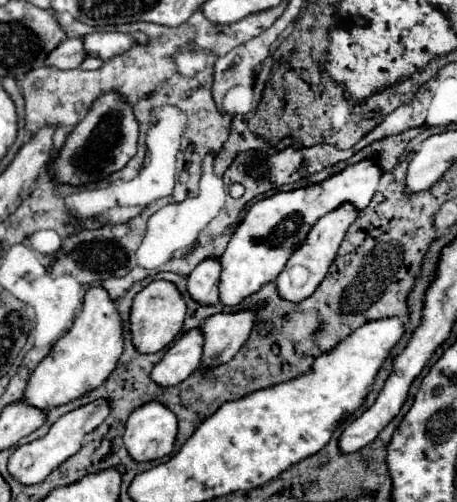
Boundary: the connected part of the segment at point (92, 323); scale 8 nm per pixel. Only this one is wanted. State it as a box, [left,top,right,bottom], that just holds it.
[25,287,123,409]

